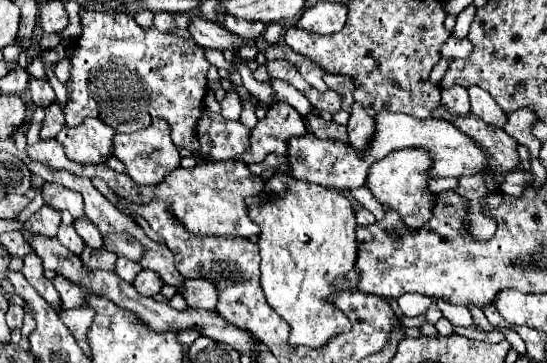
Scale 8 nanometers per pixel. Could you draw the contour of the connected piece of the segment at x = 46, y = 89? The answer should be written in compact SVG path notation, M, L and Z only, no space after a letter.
M30 80L30 94L32 94L32 102L42 108L48 108L56 100L52 86L44 80Z

